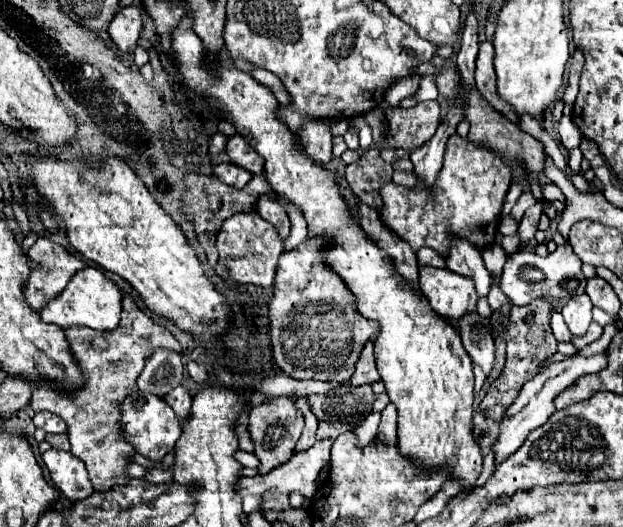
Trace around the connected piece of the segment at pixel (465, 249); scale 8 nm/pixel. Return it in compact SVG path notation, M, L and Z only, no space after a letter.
M454 238L452 240L452 250L446 256L446 266L452 272L458 272L460 276L472 278L480 298L488 296L488 290L490 290L490 284L492 284L492 276L486 270L480 252L472 244L468 244L466 240Z

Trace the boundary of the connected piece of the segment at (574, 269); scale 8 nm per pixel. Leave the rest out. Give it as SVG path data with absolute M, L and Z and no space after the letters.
M570 244L558 246L552 254L546 258L540 258L538 254L530 250L518 250L514 256L510 256L504 264L504 274L500 280L500 290L506 294L506 298L514 306L530 304L536 298L558 298L558 300L570 300L572 296L584 294L586 278L582 274L582 260L574 256L574 250Z

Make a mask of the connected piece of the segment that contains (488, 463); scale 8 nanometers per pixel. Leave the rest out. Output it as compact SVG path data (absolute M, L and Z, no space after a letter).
M488 454L488 456L484 458L484 470L482 470L482 476L478 478L478 486L486 484L486 480L494 474L494 468L496 468L496 464L494 464L494 456Z

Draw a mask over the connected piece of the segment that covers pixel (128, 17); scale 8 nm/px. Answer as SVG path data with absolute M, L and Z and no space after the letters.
M138 4L124 6L110 22L108 34L116 42L120 50L132 50L138 42L138 34L142 30L142 8Z

